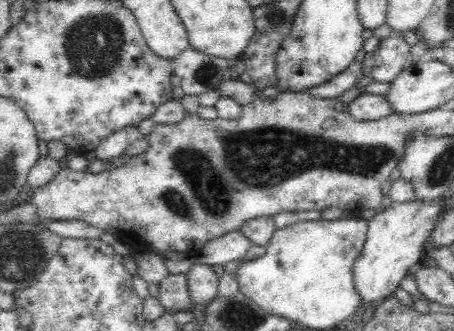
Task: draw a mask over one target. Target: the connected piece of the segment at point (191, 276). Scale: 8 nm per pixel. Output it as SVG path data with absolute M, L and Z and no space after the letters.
M195 262L186 272L186 279L190 299L195 309L216 297L219 278L211 265Z

